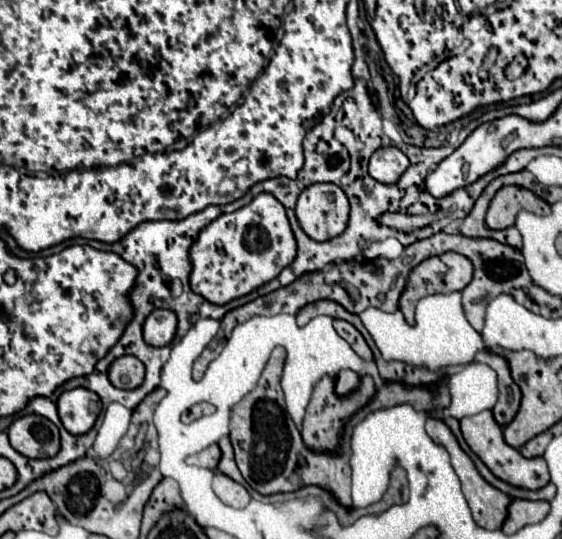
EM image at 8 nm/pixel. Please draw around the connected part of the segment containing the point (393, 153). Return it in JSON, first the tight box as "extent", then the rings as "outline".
{"extent":[369,147,409,185],"outline":[[[381,147],[369,161],[369,175],[383,185],[395,185],[407,169],[409,159],[397,147]]]}

